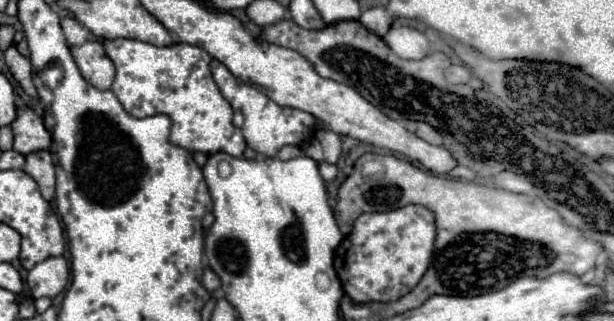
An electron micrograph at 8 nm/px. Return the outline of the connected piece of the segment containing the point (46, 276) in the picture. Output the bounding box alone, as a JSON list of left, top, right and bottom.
[26,256,70,298]

